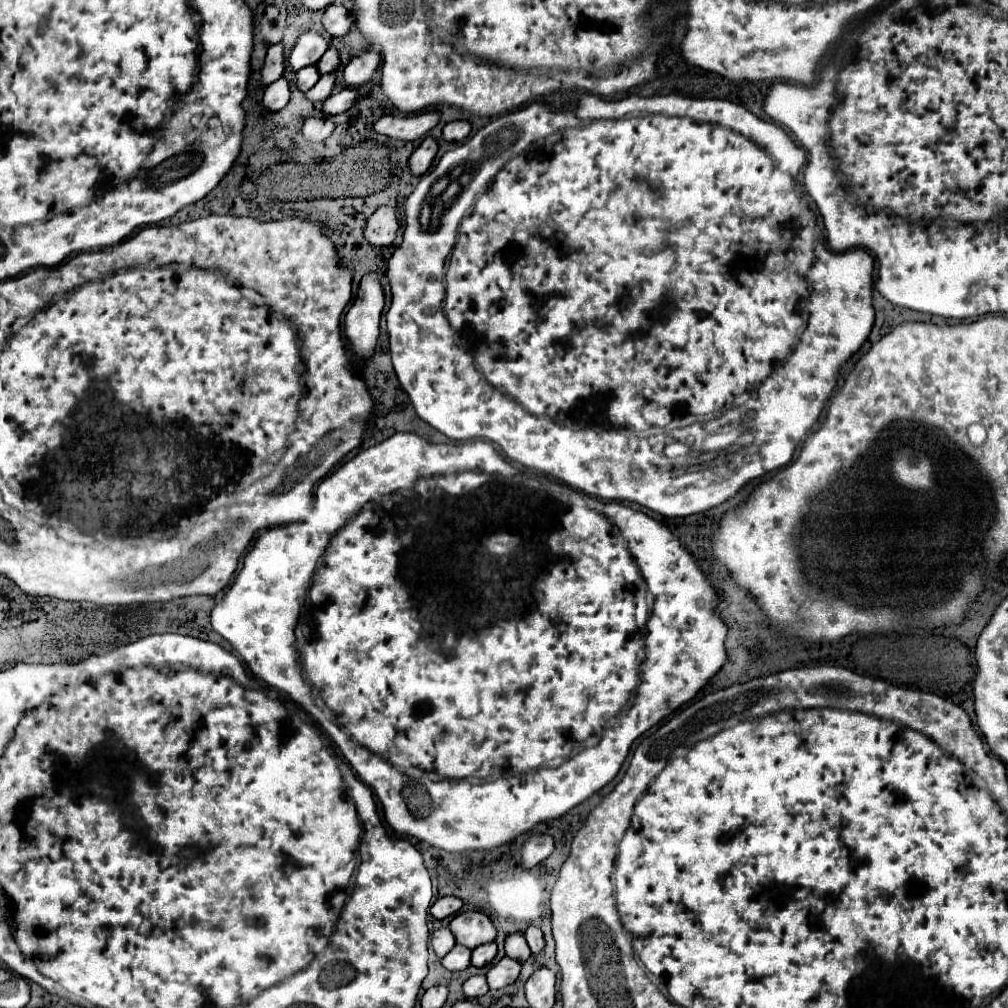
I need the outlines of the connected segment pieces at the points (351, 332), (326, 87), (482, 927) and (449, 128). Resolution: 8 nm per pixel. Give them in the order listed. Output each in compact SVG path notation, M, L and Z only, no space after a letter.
M375 274L361 280L357 298L345 316L345 336L361 360L369 360L375 352L379 338L379 318L383 310L383 288Z
M331 72L331 74L323 74L321 78L319 78L319 82L305 94L307 96L307 100L309 102L323 102L329 94L331 94L331 90L333 90L333 86L335 86L335 74Z
M467 910L467 912L457 914L451 920L449 928L451 928L455 940L469 950L495 940L493 922L489 920L487 914L483 914L479 910Z
M457 120L457 122L449 122L443 128L443 138L447 142L463 142L471 132L471 124L467 120Z

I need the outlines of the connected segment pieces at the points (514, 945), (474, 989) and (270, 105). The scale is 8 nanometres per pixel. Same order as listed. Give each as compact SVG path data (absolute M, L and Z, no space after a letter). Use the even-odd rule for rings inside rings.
M511 934L505 940L505 954L517 962L525 962L531 956L531 950L525 942L523 934Z
M471 976L465 984L463 984L463 994L465 998L473 1000L473 998L479 998L483 994L489 992L489 986L487 986L487 980L485 976Z
M279 78L277 82L269 84L265 88L265 96L263 96L263 106L271 112L277 112L281 108L285 108L289 102L289 82L285 78Z

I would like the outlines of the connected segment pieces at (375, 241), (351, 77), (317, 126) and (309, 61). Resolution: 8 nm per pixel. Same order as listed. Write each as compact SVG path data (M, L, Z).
M381 206L367 220L365 238L369 240L371 246L385 248L385 246L391 246L393 244L393 240L397 236L397 230L399 230L399 224L397 224L395 210L391 206Z
M369 48L367 52L355 56L343 70L345 88L359 88L359 86L367 84L373 78L373 74L379 66L379 60L381 60L381 56L379 56L377 48Z
M327 116L309 118L303 124L303 136L307 142L323 142L333 132L333 122L327 120Z
M305 32L299 36L297 44L293 46L287 64L293 72L305 68L305 66L313 66L317 64L317 60L325 54L327 50L327 42L323 36L315 34L315 32Z

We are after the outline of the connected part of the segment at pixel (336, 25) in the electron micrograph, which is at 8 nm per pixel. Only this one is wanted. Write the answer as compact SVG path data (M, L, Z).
M331 4L323 14L323 26L333 38L341 38L353 26L353 18L345 6Z

